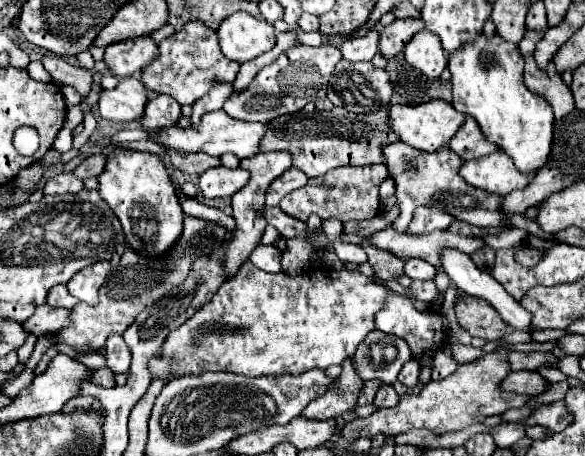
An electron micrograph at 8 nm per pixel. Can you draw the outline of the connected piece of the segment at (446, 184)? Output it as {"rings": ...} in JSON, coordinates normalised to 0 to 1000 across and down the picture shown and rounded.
{"rings":[[[677,309],[667,318],[653,318],[653,340],[656,340],[656,357],[663,366],[663,384],[677,406],[677,436],[684,450],[684,476],[670,493],[670,498],[677,498],[677,507],[684,507],[684,511],[694,507],[711,454],[738,450],[738,454],[762,463],[776,480],[797,485],[814,498],[875,493],[875,498],[899,502],[903,511],[930,524],[930,511],[923,511],[923,502],[916,502],[916,485],[896,480],[892,471],[875,476],[875,485],[868,485],[865,476],[855,476],[855,441],[858,441],[855,428],[831,423],[831,419],[814,414],[814,410],[800,406],[797,397],[790,397],[786,384],[779,379],[790,362],[786,344],[779,344],[779,336],[773,336],[773,327],[766,327],[762,318],[745,327],[742,336],[728,336],[728,331],[718,331],[718,327],[708,327],[708,322],[697,322],[697,318]]]}

